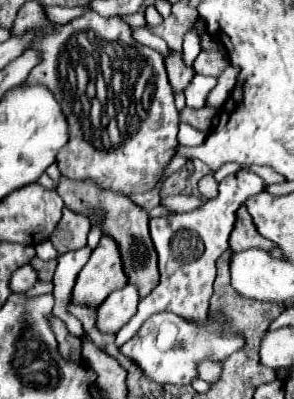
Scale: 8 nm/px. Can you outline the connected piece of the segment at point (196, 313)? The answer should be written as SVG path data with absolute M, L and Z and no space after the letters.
M239 170L219 182L219 192L215 198L205 200L197 210L191 212L171 212L159 218L151 218L151 238L159 254L161 282L159 286L139 302L137 314L117 332L115 344L121 346L131 340L141 324L155 312L169 310L173 314L191 320L195 326L203 326L209 316L209 298L213 294L215 280L215 260L229 248L229 234L235 224L237 208L253 194L263 190L263 180L247 170Z

